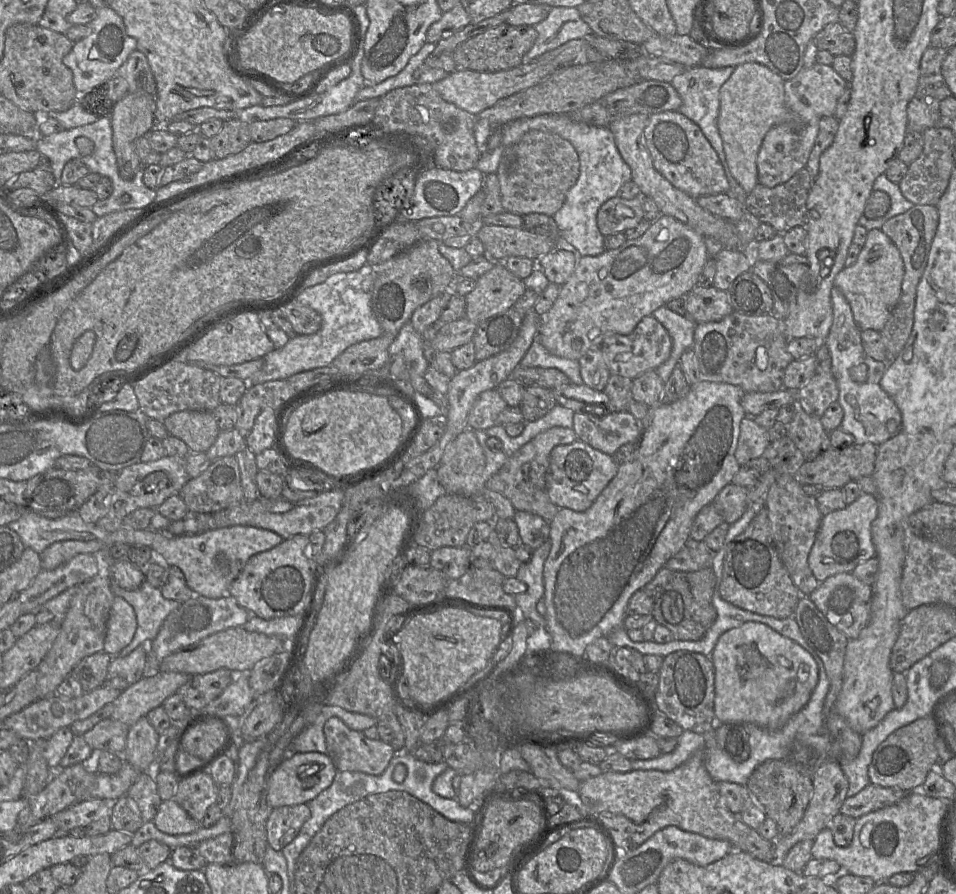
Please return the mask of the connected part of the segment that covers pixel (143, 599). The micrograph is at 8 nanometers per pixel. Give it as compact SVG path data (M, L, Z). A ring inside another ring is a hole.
M111 580L111 590L115 596L125 599L133 607L137 618L135 635L118 654L121 657L152 641L165 618L179 604L177 601L164 598L159 588L152 587L146 581L135 590L127 590Z

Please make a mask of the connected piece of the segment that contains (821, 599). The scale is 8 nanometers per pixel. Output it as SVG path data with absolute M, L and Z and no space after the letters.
M842 572L820 582L808 597L815 603L828 621L847 636L848 639L858 638L861 631L868 625L871 617L872 585L856 578L851 572Z

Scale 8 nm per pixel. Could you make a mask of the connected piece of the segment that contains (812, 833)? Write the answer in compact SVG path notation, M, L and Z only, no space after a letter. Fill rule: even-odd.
M816 757L810 768L813 770L813 794L799 824L785 836L779 836L776 840L775 858L772 864L782 864L786 854L797 843L804 840L814 840L817 835L829 824L835 815L840 813L840 808L848 797L849 782L840 763L829 757Z

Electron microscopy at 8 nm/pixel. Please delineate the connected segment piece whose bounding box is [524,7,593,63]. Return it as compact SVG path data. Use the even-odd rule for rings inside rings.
M552 7L548 16L534 27L538 36L526 53L524 63L533 62L570 40L593 34L589 25L580 17L577 7Z

